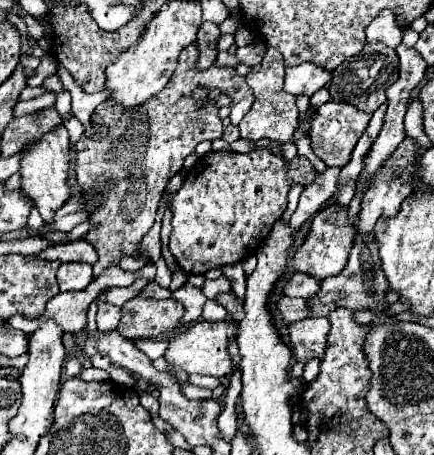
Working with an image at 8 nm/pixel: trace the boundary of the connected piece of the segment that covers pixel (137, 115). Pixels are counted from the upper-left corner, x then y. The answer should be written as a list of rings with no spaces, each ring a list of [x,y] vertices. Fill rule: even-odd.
[[[196,43],[180,53],[180,63],[172,75],[172,83],[168,83],[156,99],[148,99],[148,103],[144,103],[144,107],[136,107],[132,115],[116,115],[116,111],[112,111],[112,103],[100,103],[92,115],[92,121],[106,125],[110,129],[108,137],[100,137],[98,133],[94,137],[82,135],[76,143],[78,185],[90,187],[96,179],[100,179],[100,175],[116,179],[116,191],[110,191],[104,197],[104,205],[90,217],[94,229],[90,229],[86,241],[90,241],[98,251],[98,261],[92,267],[94,277],[110,265],[120,267],[120,259],[124,255],[150,263],[150,257],[140,251],[140,243],[156,221],[158,201],[168,179],[182,169],[184,159],[194,153],[200,141],[214,141],[216,137],[222,137],[218,107],[214,107],[210,99],[192,99],[190,91],[206,85],[208,89],[216,87],[226,93],[242,91],[244,95],[250,95],[250,87],[234,73],[234,69],[220,69],[212,65],[208,71],[196,71],[192,63],[196,63]],[[112,119],[116,119],[116,123],[112,123]]]

